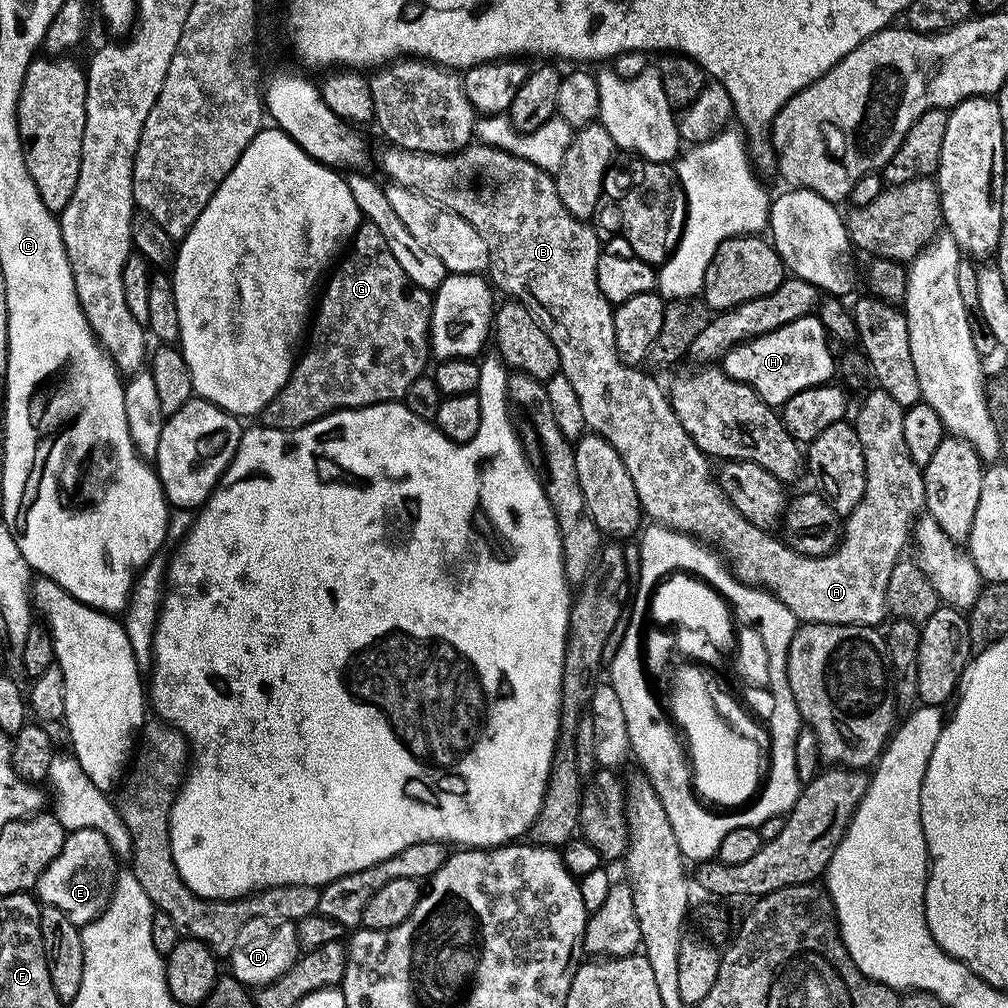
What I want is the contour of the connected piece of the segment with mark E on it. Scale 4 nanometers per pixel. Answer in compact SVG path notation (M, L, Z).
M79 829L77 832L69 832L65 835L58 858L54 858L54 862L42 870L34 889L35 895L41 905L62 910L62 914L66 914L66 918L70 918L70 922L77 926L88 924L100 917L112 895L112 864L112 850L98 830Z

